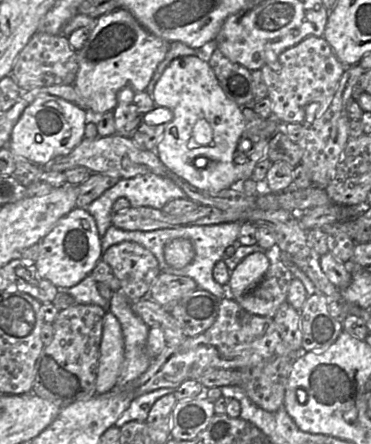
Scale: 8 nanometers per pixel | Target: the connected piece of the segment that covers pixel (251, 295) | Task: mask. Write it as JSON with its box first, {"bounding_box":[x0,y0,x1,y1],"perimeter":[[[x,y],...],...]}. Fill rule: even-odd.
{"bounding_box":[236,243,293,319],"perimeter":[[[276,243],[267,250],[269,268],[263,280],[252,291],[236,299],[246,312],[273,319],[279,307],[287,301],[293,275],[281,261],[281,254]]]}

